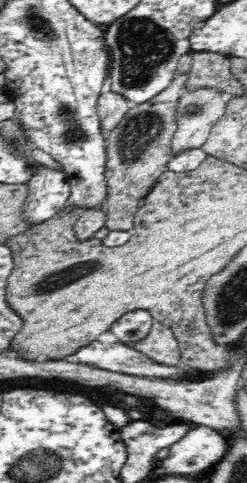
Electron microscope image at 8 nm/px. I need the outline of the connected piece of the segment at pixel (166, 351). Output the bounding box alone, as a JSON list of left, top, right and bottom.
[126,320,181,366]

